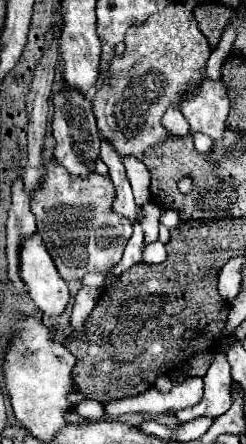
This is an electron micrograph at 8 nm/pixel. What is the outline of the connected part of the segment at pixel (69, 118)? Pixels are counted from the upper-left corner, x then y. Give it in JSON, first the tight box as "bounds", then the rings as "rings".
{"bounds":[54,87,100,179],"rings":[[[62,87],[60,95],[54,97],[54,139],[56,139],[56,149],[54,149],[54,159],[72,175],[72,179],[88,177],[94,173],[96,159],[100,157],[100,133],[96,129],[96,121],[92,115],[92,105],[90,101],[80,95],[76,89]]]}

